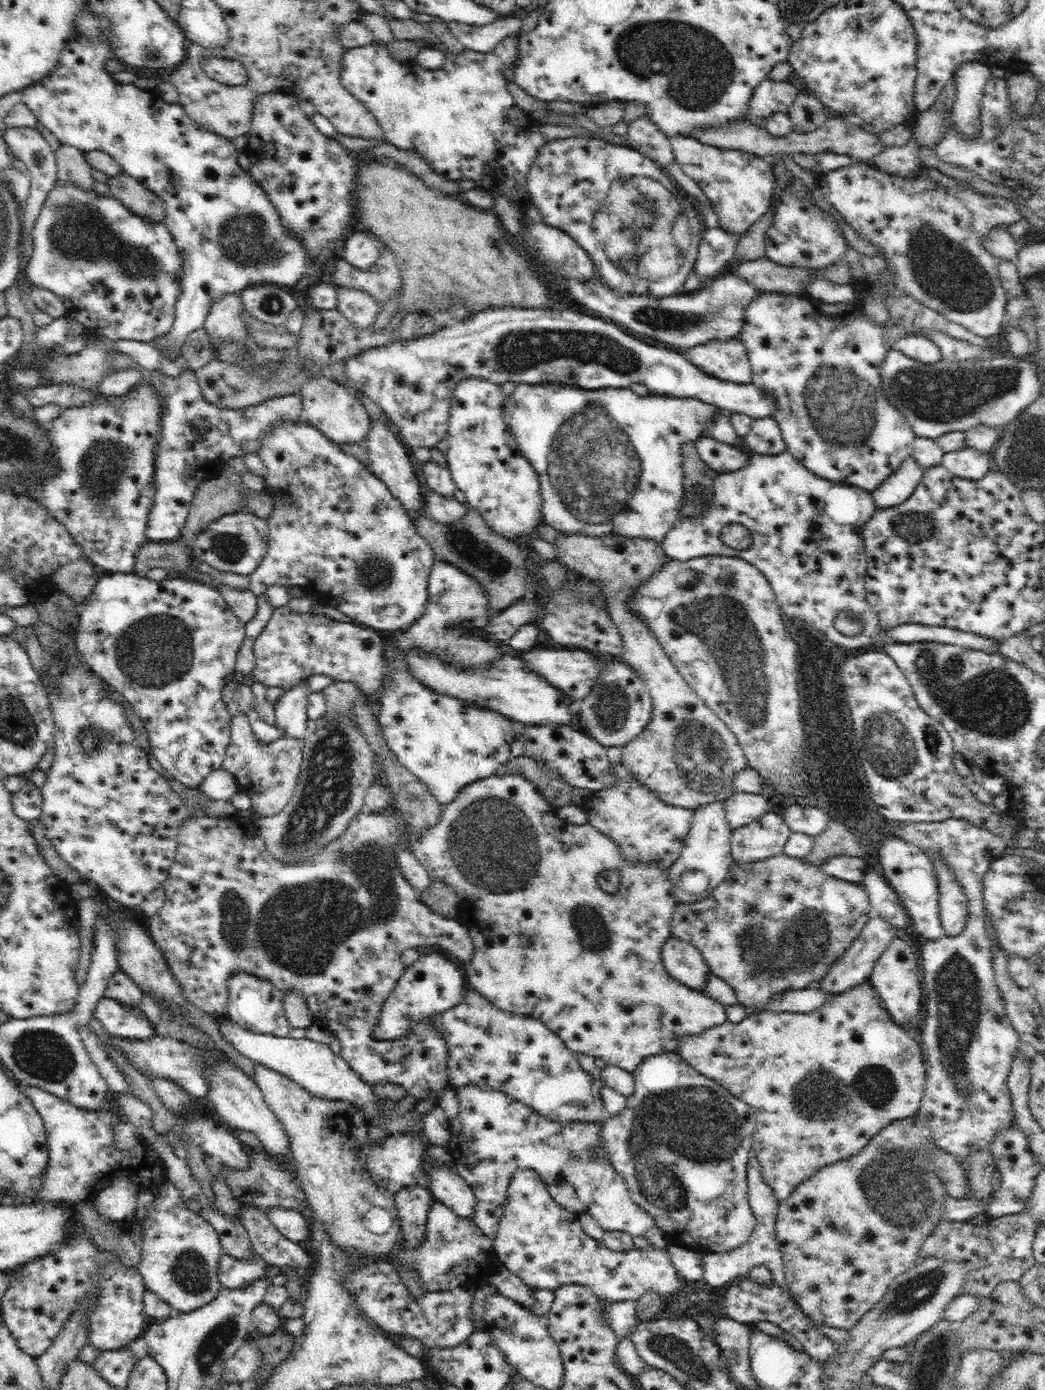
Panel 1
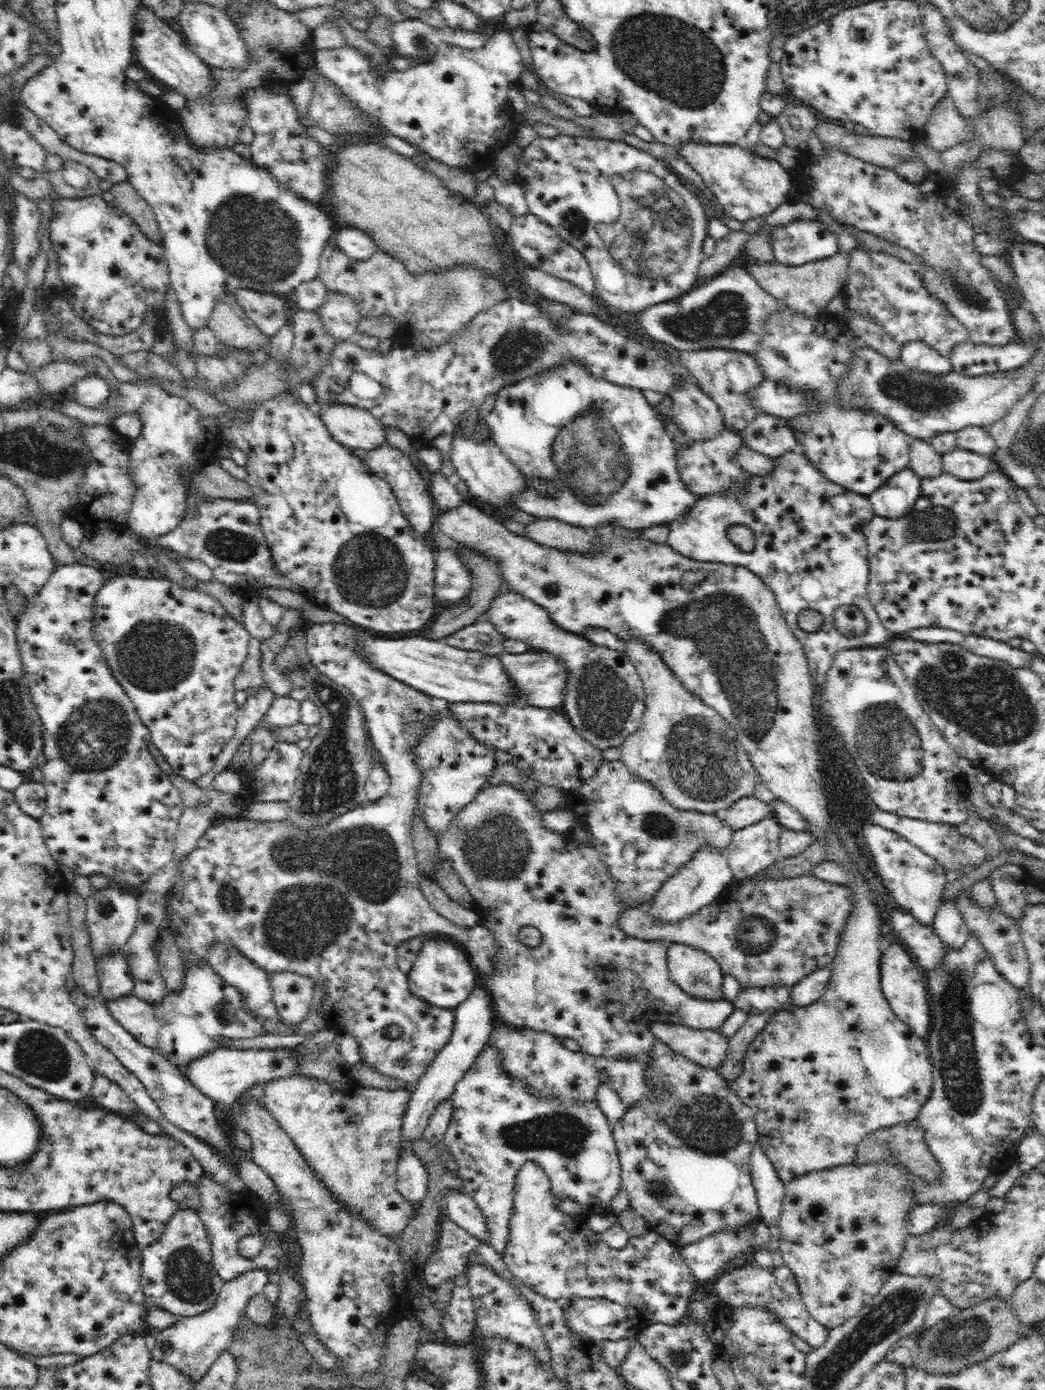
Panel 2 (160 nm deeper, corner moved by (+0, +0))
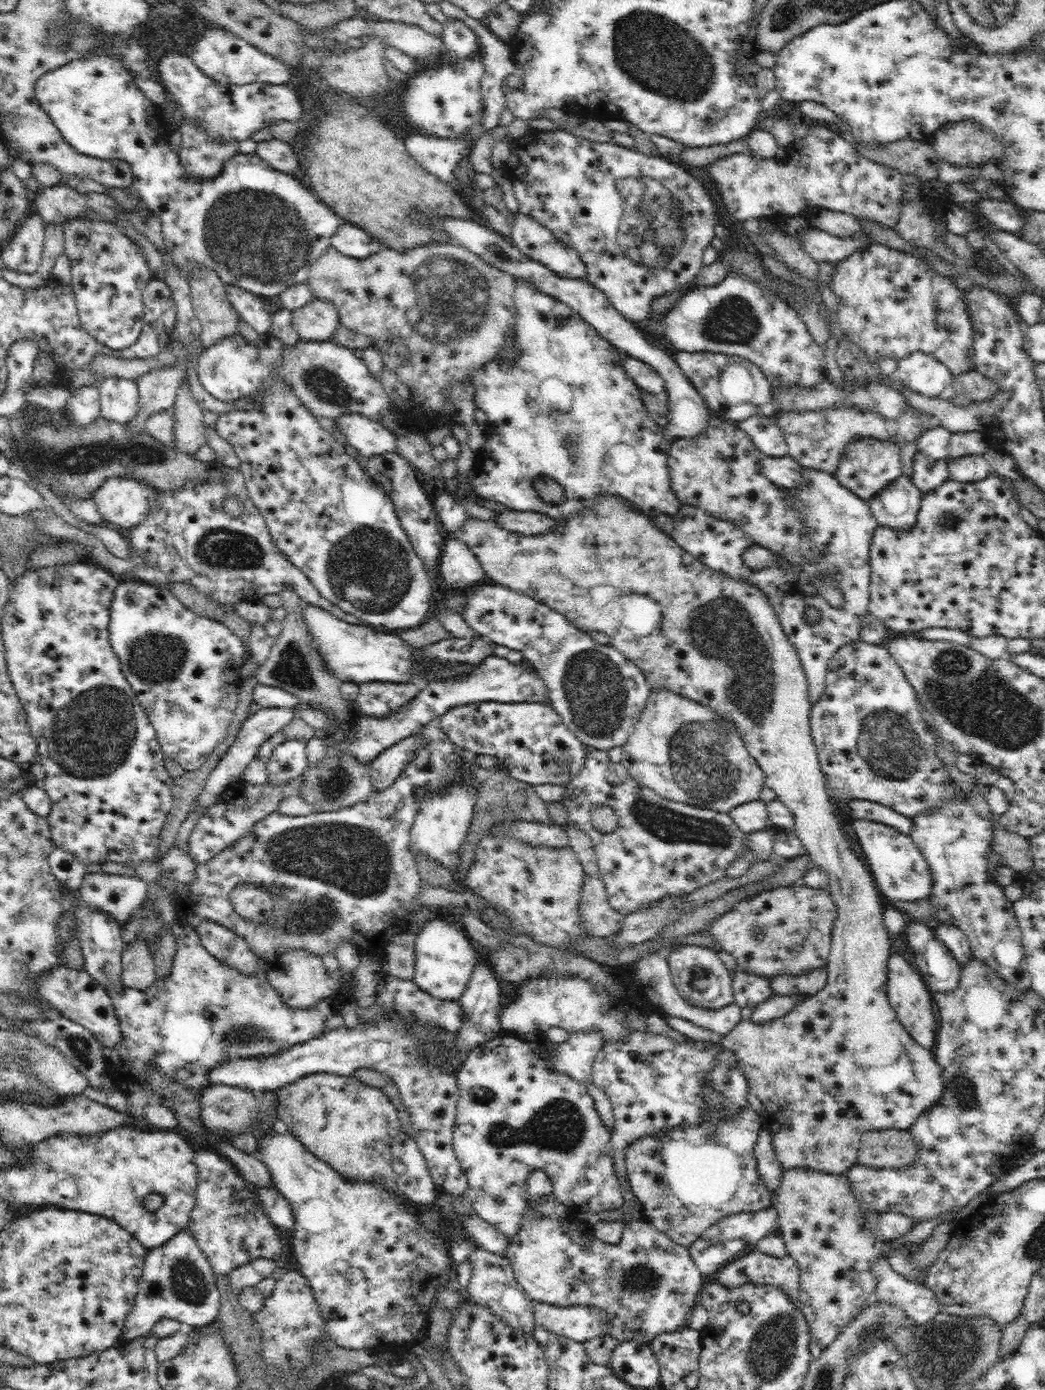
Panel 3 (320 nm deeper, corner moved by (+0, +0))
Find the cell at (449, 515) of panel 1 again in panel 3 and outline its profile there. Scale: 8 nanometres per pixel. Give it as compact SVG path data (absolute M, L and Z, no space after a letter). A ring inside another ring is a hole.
M608 493L599 494L590 506L587 506L582 513L576 513L567 519L558 522L558 526L548 534L540 536L529 536L514 533L500 527L495 520L484 521L469 517L464 522L462 529L456 533L444 533L446 537L456 538L462 541L474 552L478 562L482 565L487 580L496 585L504 585L512 590L530 595L534 600L548 605L552 610L564 615L572 625L577 626L582 632L591 633L598 631L606 633L610 638L610 644L626 658L636 663L642 671L645 679L651 688L665 688L680 696L685 696L690 700L710 706L716 714L722 718L731 720L738 733L743 739L745 748L749 751L750 757L757 761L760 769L764 772L765 786L770 788L777 799L779 799L794 815L792 826L796 836L804 845L805 852L811 860L811 865L818 867L820 871L828 874L830 896L833 898L836 907L836 920L834 921L831 948L827 964L826 986L810 997L805 997L800 1001L796 1008L792 1008L789 1014L765 1022L756 1024L750 1019L740 1021L730 1033L725 1034L723 1045L726 1050L733 1052L738 1068L744 1073L748 1080L748 1099L749 1106L760 1115L762 1119L762 1129L770 1131L772 1137L772 1147L776 1153L776 1159L782 1163L783 1169L793 1169L796 1167L812 1169L826 1174L843 1174L849 1168L857 1164L857 1154L862 1135L870 1130L900 1129L909 1128L918 1120L921 1114L930 1110L942 1098L944 1094L944 1081L942 1081L942 1067L934 1058L933 1049L928 1049L918 1044L906 1030L906 1027L899 1021L894 1008L889 1004L886 992L886 978L888 970L888 958L890 958L890 936L883 921L884 908L880 900L880 892L876 888L875 879L871 872L862 864L858 856L850 850L848 840L844 840L842 828L834 816L832 808L832 796L828 792L827 780L820 767L820 758L812 737L812 727L810 727L810 702L808 679L806 678L802 663L797 655L795 646L789 641L785 630L782 628L781 620L776 611L772 608L770 601L765 594L743 578L732 578L727 574L714 570L706 566L700 559L694 558L686 552L671 535L662 533L654 521L648 515L638 511L636 507L630 505L630 501L610 495Z

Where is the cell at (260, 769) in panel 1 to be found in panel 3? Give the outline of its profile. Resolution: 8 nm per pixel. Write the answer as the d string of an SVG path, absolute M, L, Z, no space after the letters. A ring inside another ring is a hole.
M285 740L278 744L267 761L267 782L272 786L285 785L304 775L307 763L306 740Z

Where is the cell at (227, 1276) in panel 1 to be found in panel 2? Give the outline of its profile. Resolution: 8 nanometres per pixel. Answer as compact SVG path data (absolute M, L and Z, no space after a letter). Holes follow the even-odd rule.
M206 1174L197 1183L197 1187L199 1190L199 1202L201 1203L195 1212L200 1216L204 1227L206 1227L206 1233L212 1246L213 1267L221 1280L224 1283L233 1281L234 1278L238 1278L238 1276L242 1276L242 1274L250 1270L279 1271L280 1258L283 1256L281 1240L279 1240L279 1236L275 1231L271 1232L271 1229L268 1229L270 1240L264 1244L264 1248L262 1248L262 1252L258 1256L252 1259L246 1258L242 1257L240 1251L238 1251L240 1238L260 1233L261 1230L267 1230L267 1227L269 1227L268 1221L266 1221L266 1206L278 1207L269 1202L266 1204L249 1189L239 1192L231 1191L222 1183L214 1182L214 1179L210 1179Z

